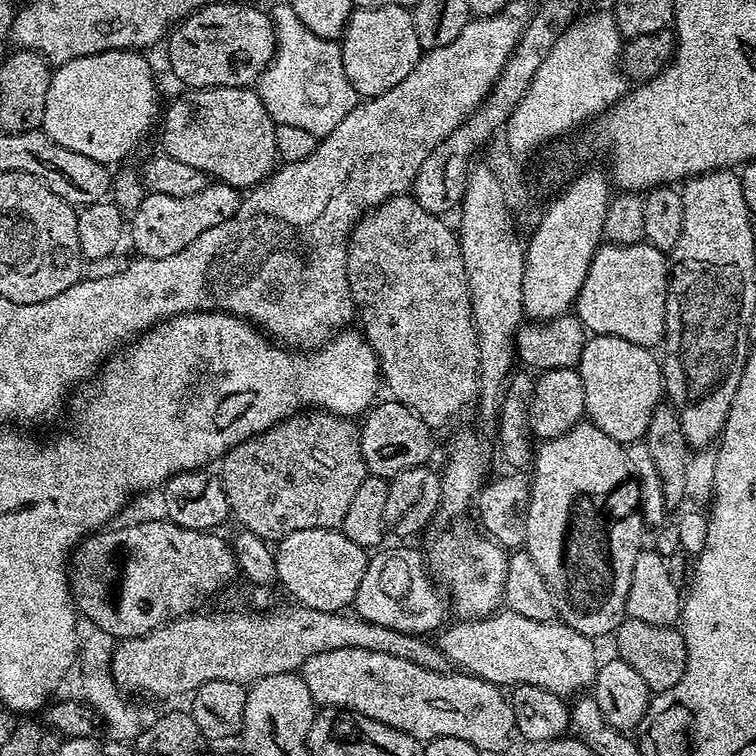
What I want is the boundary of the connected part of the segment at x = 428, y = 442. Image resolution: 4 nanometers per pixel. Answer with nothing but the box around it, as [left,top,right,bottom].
[359,398,433,478]

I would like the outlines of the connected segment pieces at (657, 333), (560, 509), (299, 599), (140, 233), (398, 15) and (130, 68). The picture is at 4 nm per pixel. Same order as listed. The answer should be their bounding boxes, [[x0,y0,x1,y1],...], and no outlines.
[[574,242,670,349],[524,422,646,638],[275,528,370,612],[130,182,242,258],[339,6,422,98],[42,50,162,166]]

